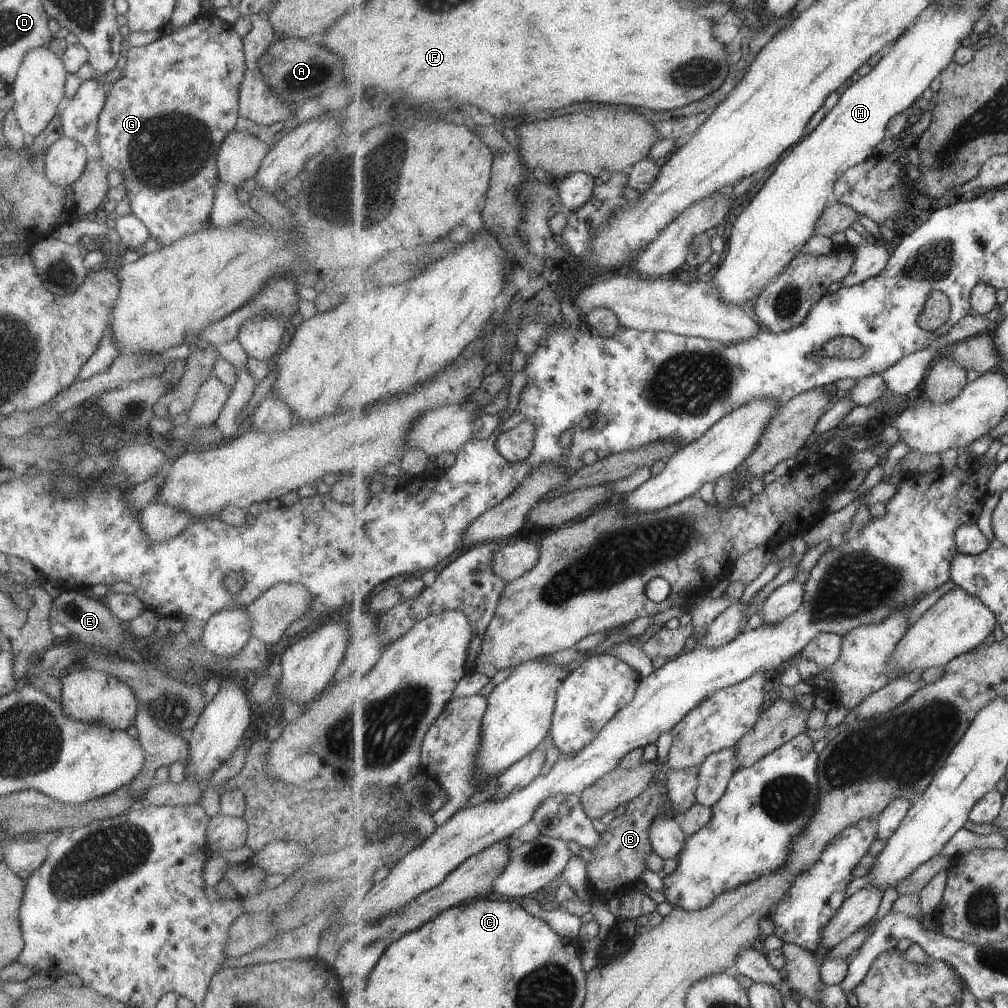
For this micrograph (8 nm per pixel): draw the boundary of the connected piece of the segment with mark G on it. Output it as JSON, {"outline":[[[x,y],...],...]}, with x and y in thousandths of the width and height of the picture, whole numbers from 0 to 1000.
{"outline":[[[212,14],[198,15],[186,26],[178,28],[178,30],[170,30],[167,34],[162,34],[155,40],[140,47],[128,47],[125,54],[125,63],[119,69],[119,77],[112,83],[109,83],[105,91],[102,107],[97,115],[96,133],[93,144],[98,146],[100,154],[99,163],[106,170],[114,169],[118,171],[122,178],[121,187],[124,188],[124,194],[128,199],[130,212],[137,216],[145,225],[152,238],[158,240],[158,244],[168,244],[176,238],[180,238],[182,234],[188,234],[194,230],[203,228],[207,221],[207,210],[211,206],[211,196],[213,196],[213,179],[216,178],[215,167],[213,165],[213,156],[215,149],[221,141],[221,137],[231,129],[235,123],[236,116],[236,93],[237,83],[241,77],[241,69],[243,69],[242,54],[240,49],[240,39],[231,30],[230,25],[221,22]]]}

